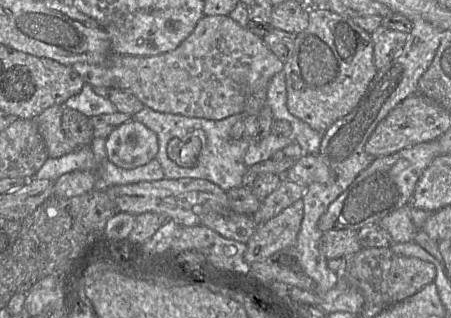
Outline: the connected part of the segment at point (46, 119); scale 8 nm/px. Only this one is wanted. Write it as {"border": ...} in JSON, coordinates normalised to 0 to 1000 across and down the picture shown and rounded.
{"border":[[[137,330],[113,333],[78,374],[111,497],[131,497],[171,472],[151,447],[137,409],[140,340]]]}

